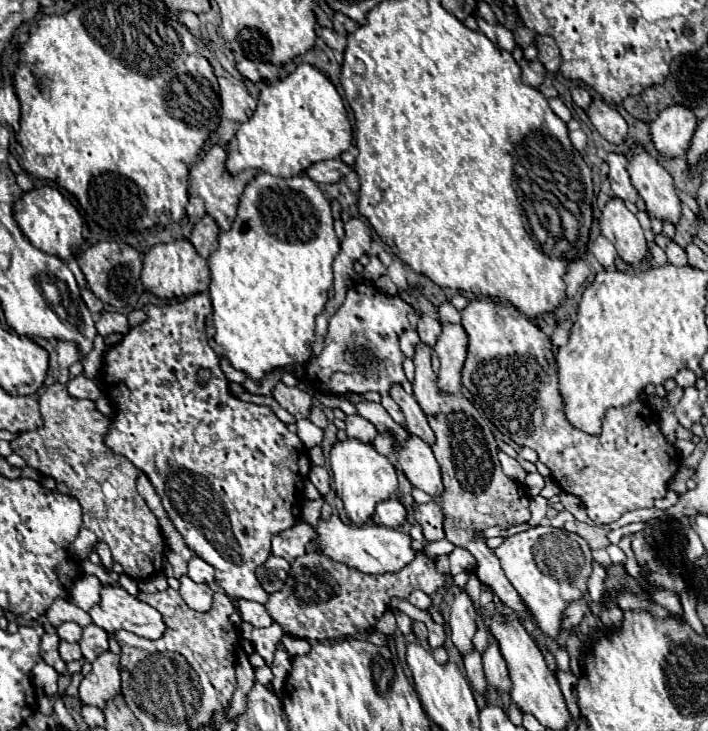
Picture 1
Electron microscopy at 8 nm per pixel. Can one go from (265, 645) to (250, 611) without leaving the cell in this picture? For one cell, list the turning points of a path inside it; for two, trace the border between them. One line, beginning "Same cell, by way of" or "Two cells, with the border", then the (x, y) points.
Two cells, with the border (243, 622), (249, 623), (249, 625), (252, 625), (254, 628), (257, 629), (269, 627), (269, 625), (272, 625), (274, 622)

